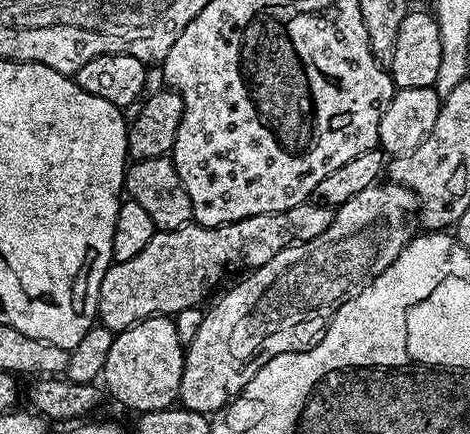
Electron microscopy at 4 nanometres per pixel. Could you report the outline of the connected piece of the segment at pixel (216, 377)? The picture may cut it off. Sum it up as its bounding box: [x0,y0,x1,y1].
[177,184,418,414]

